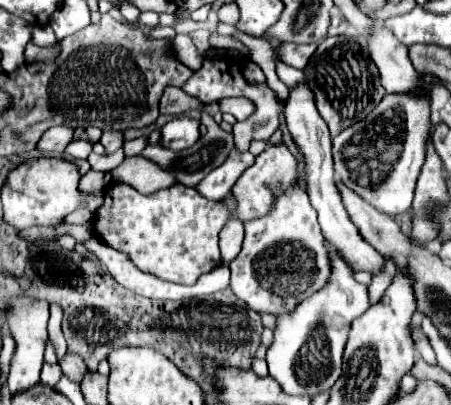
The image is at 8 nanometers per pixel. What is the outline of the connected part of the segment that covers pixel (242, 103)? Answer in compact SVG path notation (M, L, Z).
M242 96L240 98L224 98L224 100L220 100L220 110L230 112L236 120L246 120L248 114L252 116L254 104L252 104L252 100L242 98Z

